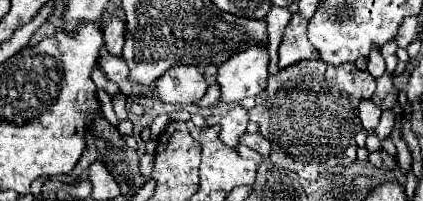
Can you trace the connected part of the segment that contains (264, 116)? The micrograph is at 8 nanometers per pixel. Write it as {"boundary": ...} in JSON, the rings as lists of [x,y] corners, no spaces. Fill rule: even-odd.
{"boundary":[[[303,60],[289,68],[279,70],[275,76],[267,78],[267,88],[263,90],[263,94],[259,94],[255,98],[257,106],[249,110],[249,120],[259,124],[259,134],[271,142],[269,158],[277,168],[289,166],[289,172],[295,172],[301,178],[305,178],[307,182],[313,182],[321,174],[331,172],[331,168],[349,166],[357,160],[355,134],[361,130],[357,104],[363,98],[371,98],[373,92],[375,92],[375,78],[371,78],[371,74],[367,74],[365,70],[359,70],[355,64],[343,64],[343,66],[335,68],[323,60],[317,60],[317,62]],[[283,154],[293,154],[293,158],[283,160]]]}

